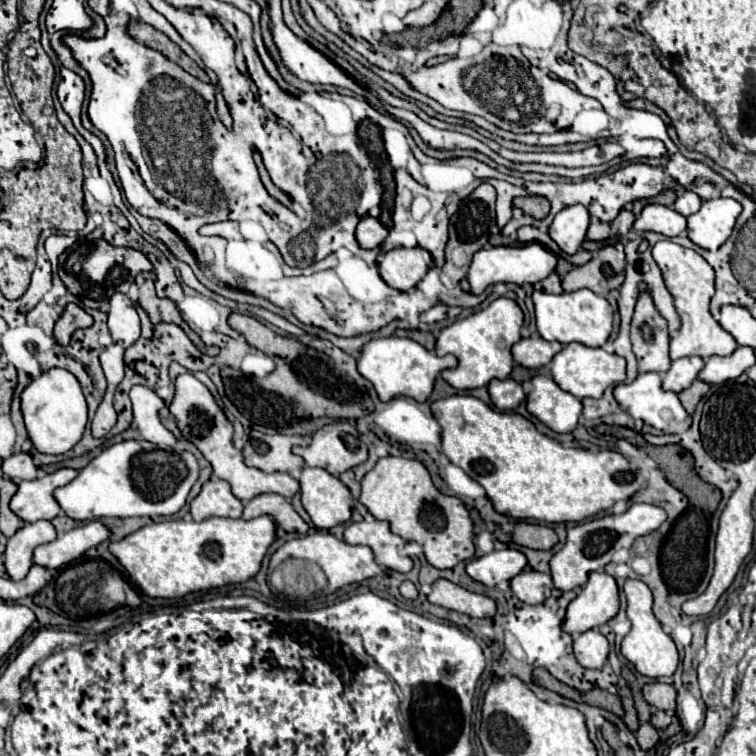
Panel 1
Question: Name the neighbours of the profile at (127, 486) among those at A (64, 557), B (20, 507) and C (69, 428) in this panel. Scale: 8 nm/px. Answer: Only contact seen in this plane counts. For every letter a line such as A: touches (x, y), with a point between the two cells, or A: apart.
A: touches (91, 519)
B: touches (59, 487)
C: apart

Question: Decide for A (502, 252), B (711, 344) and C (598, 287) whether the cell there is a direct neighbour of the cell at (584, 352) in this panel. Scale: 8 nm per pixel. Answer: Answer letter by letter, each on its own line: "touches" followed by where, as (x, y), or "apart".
A: apart
B: apart
C: apart

